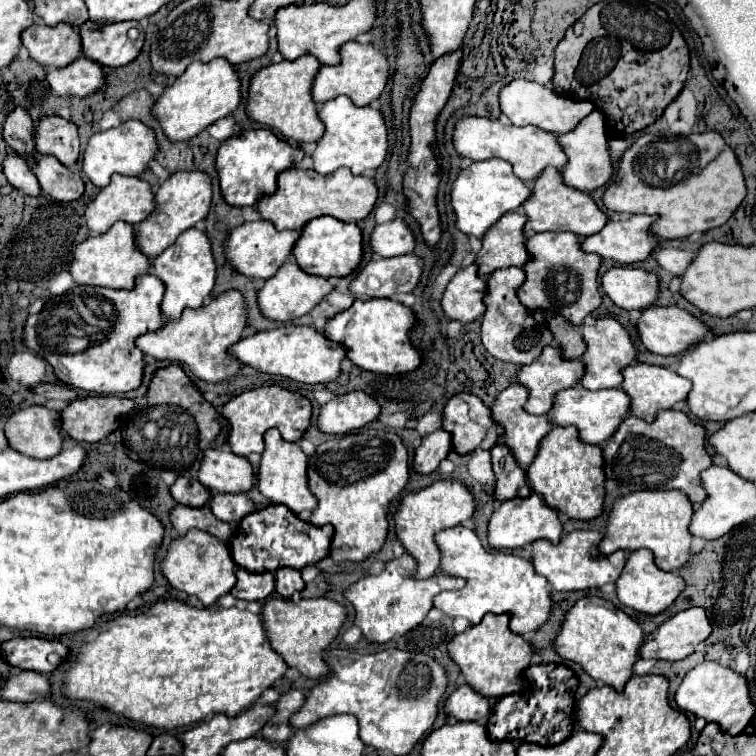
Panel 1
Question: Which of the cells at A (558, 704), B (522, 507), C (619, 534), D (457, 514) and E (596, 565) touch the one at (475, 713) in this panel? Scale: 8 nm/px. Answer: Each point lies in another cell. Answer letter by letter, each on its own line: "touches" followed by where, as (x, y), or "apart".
A: touches (491, 711)
B: apart
C: apart
D: apart
E: apart

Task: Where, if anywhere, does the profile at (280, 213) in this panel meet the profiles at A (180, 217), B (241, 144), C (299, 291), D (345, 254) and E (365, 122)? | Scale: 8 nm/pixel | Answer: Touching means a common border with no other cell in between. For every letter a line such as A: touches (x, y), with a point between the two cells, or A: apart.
A: apart
B: touches (277, 185)
C: apart
D: touches (327, 216)
E: touches (337, 169)

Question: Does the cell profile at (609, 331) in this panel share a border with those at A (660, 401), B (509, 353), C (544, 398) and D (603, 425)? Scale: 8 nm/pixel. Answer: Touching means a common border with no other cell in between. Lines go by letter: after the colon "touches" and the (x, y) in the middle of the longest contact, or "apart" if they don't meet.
A: touches (623, 372)
B: apart
C: touches (584, 370)
D: touches (599, 389)

